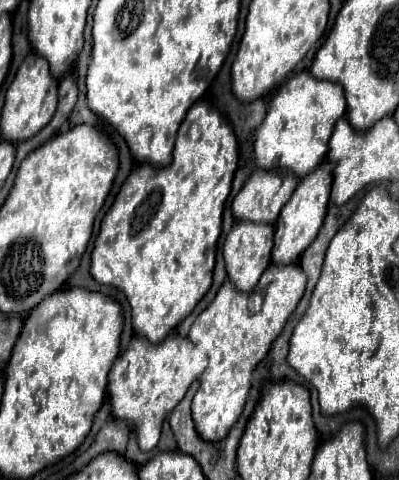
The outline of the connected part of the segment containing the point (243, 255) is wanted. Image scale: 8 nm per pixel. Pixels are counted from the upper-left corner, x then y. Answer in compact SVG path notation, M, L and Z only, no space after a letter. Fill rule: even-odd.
M238 220L230 234L224 240L224 262L228 270L228 278L238 286L240 292L250 292L258 284L262 272L270 264L270 254L274 246L274 226L266 224L254 224L254 222L242 222Z

